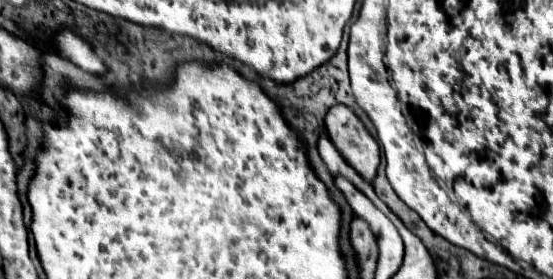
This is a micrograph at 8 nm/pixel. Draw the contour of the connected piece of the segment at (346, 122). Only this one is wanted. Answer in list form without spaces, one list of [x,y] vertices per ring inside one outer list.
[[[335,105],[325,117],[325,127],[331,143],[345,157],[345,161],[371,183],[379,167],[379,145],[367,133],[363,123],[347,107]]]

